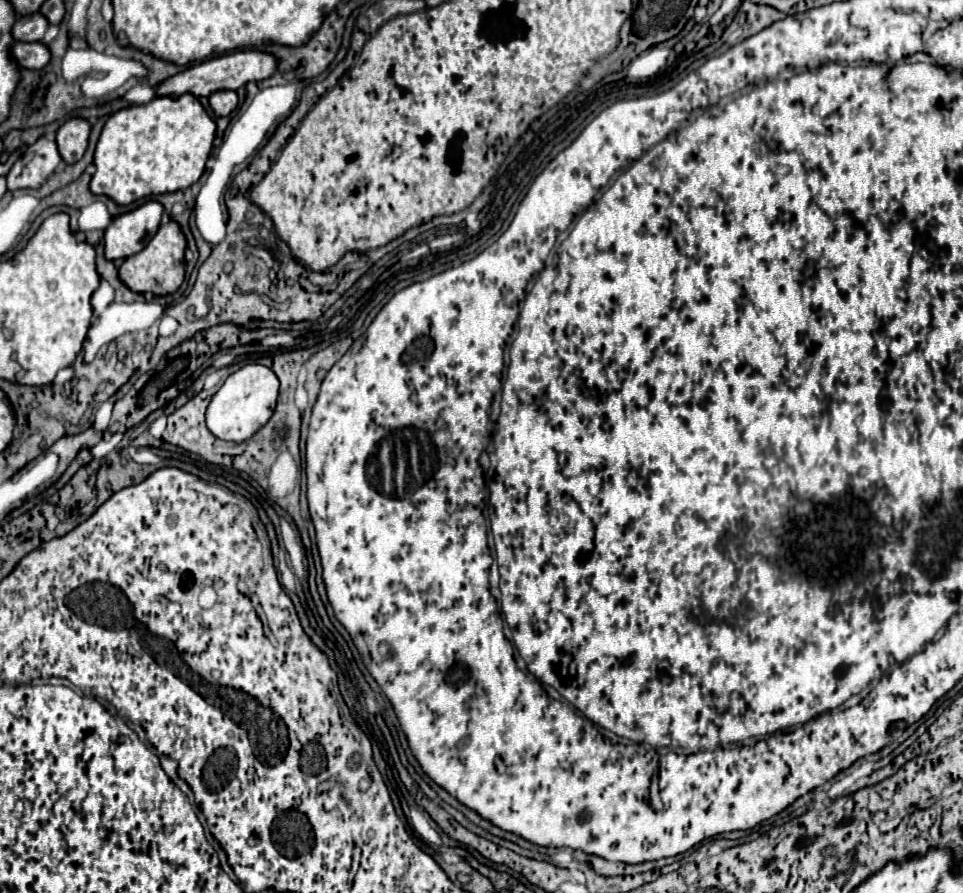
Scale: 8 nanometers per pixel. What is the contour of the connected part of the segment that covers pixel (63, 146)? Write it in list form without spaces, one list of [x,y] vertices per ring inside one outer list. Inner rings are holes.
[[[72,117],[68,119],[56,133],[56,143],[60,149],[60,155],[66,163],[76,163],[86,147],[88,147],[88,137],[90,137],[92,125],[88,119],[82,117]]]

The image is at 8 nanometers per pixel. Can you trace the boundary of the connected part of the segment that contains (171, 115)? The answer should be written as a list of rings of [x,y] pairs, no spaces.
[[[184,93],[176,99],[168,95],[156,97],[146,105],[130,105],[126,109],[120,109],[106,121],[100,133],[94,153],[96,173],[92,175],[90,191],[94,195],[108,195],[118,205],[130,205],[136,199],[186,189],[188,185],[196,183],[202,177],[206,161],[212,151],[214,137],[216,137],[216,123],[192,93]]]

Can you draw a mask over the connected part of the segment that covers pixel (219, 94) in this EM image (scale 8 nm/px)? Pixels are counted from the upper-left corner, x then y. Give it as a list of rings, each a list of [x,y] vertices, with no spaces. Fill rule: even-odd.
[[[216,91],[210,95],[210,107],[218,117],[230,115],[238,107],[236,91]]]

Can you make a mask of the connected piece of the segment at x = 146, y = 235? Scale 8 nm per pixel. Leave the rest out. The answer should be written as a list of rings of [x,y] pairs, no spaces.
[[[146,201],[144,205],[114,217],[104,235],[104,255],[110,261],[116,261],[142,251],[156,235],[162,215],[164,207],[158,201]]]

